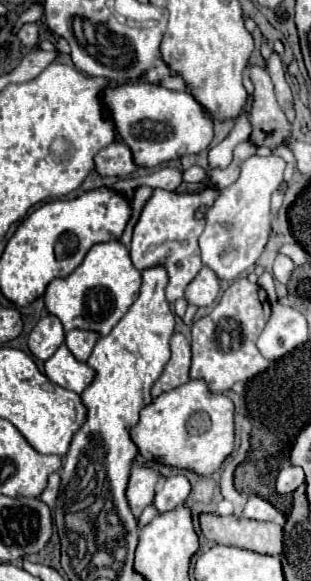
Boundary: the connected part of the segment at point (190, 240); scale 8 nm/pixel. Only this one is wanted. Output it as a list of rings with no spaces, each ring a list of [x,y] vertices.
[[[207,187],[201,193],[193,195],[183,195],[175,191],[165,191],[165,189],[153,189],[153,195],[147,199],[139,221],[135,223],[133,229],[133,239],[131,239],[131,261],[133,265],[141,271],[153,265],[165,265],[169,271],[169,285],[165,289],[167,301],[175,303],[179,297],[183,297],[187,285],[193,281],[193,277],[201,271],[203,263],[199,257],[199,247],[197,247],[197,237],[203,231],[203,219],[197,221],[193,217],[195,209],[199,205],[211,205],[215,201],[217,189]]]

